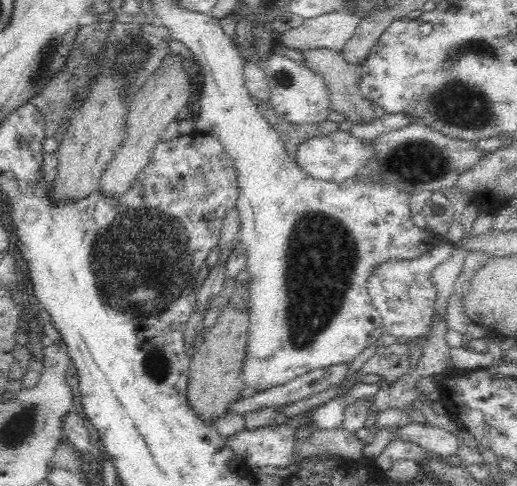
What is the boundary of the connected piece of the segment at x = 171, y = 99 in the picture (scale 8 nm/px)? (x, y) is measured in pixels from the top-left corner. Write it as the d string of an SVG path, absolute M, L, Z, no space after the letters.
M167 53L161 65L130 99L124 119L124 136L105 166L97 189L106 197L121 197L131 189L137 175L149 163L155 144L161 140L164 129L176 119L179 109L186 105L189 99L189 80L179 59L181 56Z

